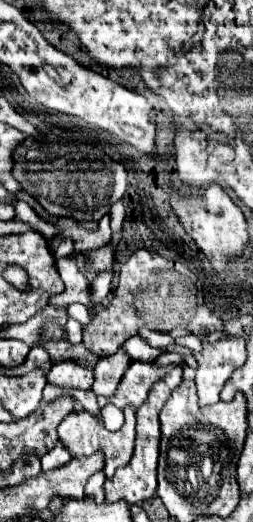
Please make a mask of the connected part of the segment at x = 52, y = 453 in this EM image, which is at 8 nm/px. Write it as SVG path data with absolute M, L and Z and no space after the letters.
M57 442L53 450L49 450L43 458L41 458L41 466L43 466L43 472L47 470L53 470L53 468L59 468L63 464L67 464L71 460L71 454L69 450L65 450L63 442Z

